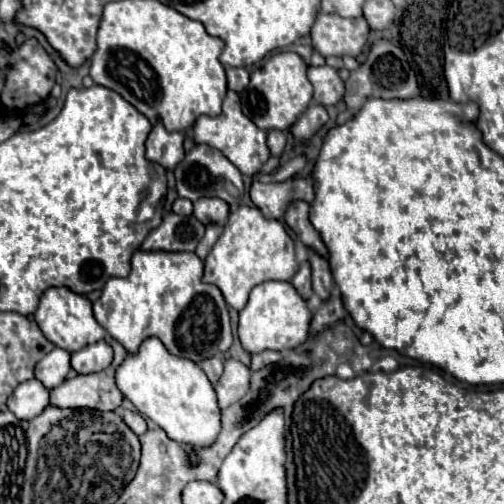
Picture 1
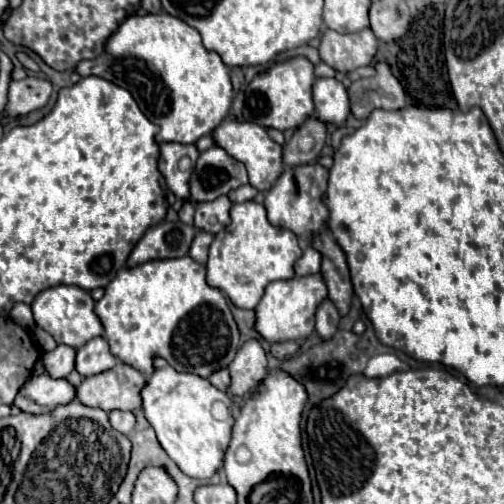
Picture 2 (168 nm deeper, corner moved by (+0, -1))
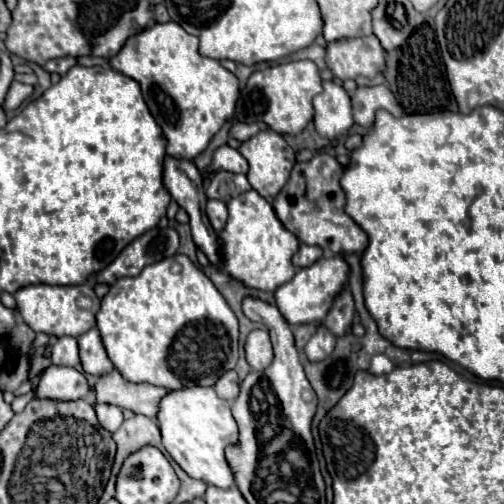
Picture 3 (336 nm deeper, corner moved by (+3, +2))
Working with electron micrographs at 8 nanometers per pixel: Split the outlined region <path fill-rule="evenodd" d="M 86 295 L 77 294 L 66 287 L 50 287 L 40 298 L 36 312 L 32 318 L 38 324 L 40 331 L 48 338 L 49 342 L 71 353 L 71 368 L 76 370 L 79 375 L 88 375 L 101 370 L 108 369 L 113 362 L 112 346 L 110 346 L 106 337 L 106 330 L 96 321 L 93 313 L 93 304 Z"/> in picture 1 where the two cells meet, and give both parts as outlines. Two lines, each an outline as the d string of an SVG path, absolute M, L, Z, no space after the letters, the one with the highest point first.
M50 287L42 293L32 318L38 324L44 337L48 338L55 347L73 353L108 337L106 330L94 318L93 304L86 297L66 287Z
M107 339L85 346L71 353L71 368L79 375L88 375L108 369L113 362L112 346Z

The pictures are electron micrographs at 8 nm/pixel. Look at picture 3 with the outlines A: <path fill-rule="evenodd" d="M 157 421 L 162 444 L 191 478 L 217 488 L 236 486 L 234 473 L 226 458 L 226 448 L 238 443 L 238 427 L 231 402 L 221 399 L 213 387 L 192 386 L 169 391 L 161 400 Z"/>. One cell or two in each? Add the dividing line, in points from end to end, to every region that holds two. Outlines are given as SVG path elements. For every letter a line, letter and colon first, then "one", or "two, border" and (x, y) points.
A: one

